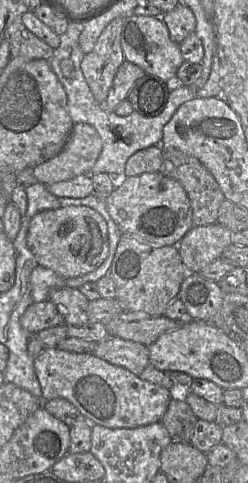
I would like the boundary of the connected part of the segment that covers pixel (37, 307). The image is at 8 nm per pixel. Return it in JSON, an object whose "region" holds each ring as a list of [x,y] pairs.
{"region":[[[49,300],[33,302],[20,318],[22,328],[29,335],[60,325],[62,317],[56,306]]]}

